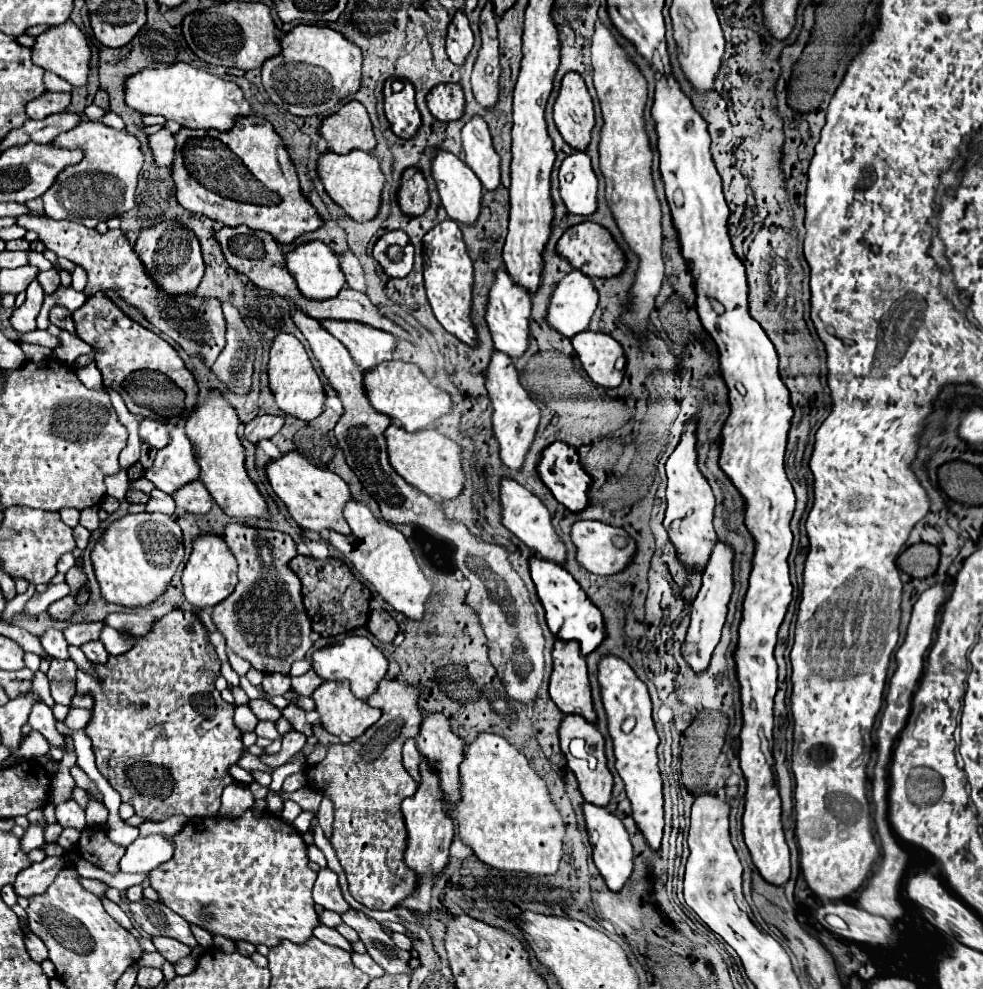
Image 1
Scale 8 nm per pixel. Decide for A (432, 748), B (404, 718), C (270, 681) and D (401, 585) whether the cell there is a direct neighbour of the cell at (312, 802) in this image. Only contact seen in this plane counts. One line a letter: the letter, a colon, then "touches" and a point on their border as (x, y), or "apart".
A: apart
B: touches (318, 790)
C: apart
D: apart

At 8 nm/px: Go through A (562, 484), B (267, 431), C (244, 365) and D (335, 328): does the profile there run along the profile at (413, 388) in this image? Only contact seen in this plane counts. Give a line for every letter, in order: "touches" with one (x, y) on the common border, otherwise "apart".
A: apart
B: apart
C: apart
D: touches (378, 364)

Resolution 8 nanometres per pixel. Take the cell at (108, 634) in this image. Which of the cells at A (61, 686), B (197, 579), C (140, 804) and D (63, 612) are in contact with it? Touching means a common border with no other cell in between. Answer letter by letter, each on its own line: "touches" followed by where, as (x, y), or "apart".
A: apart
B: apart
C: touches (124, 652)
D: apart

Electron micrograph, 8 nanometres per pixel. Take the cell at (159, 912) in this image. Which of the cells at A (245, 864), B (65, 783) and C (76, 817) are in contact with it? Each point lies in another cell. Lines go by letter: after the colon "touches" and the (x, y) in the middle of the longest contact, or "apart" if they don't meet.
A: touches (175, 911)
B: apart
C: apart

